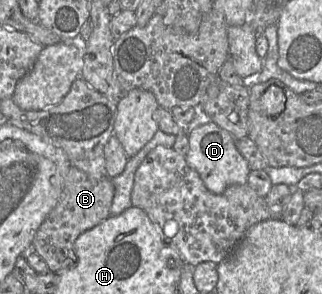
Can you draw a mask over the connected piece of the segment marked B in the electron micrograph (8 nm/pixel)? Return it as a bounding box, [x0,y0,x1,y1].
[32,165,114,273]

